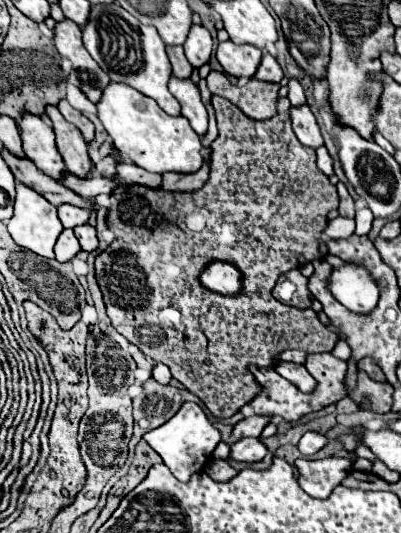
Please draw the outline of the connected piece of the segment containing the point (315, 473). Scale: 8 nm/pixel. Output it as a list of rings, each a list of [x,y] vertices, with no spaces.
[[[327,457],[327,459],[297,459],[299,485],[305,493],[317,499],[327,499],[331,491],[349,475],[353,469],[353,457]]]

